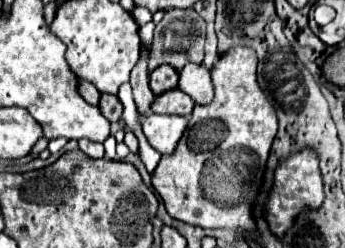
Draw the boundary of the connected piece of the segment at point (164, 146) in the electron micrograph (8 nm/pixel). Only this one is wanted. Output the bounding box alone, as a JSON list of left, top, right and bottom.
[143,112,185,154]

